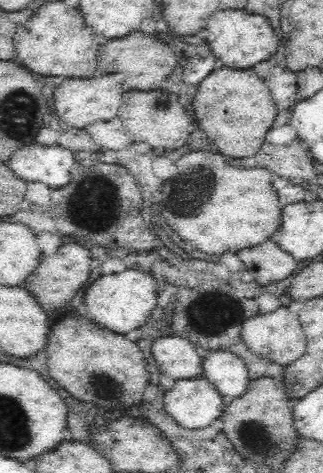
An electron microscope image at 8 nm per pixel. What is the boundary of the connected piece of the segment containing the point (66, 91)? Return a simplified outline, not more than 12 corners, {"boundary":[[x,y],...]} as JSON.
{"boundary":[[119,75],[63,80],[55,115],[77,129],[121,108]]}

